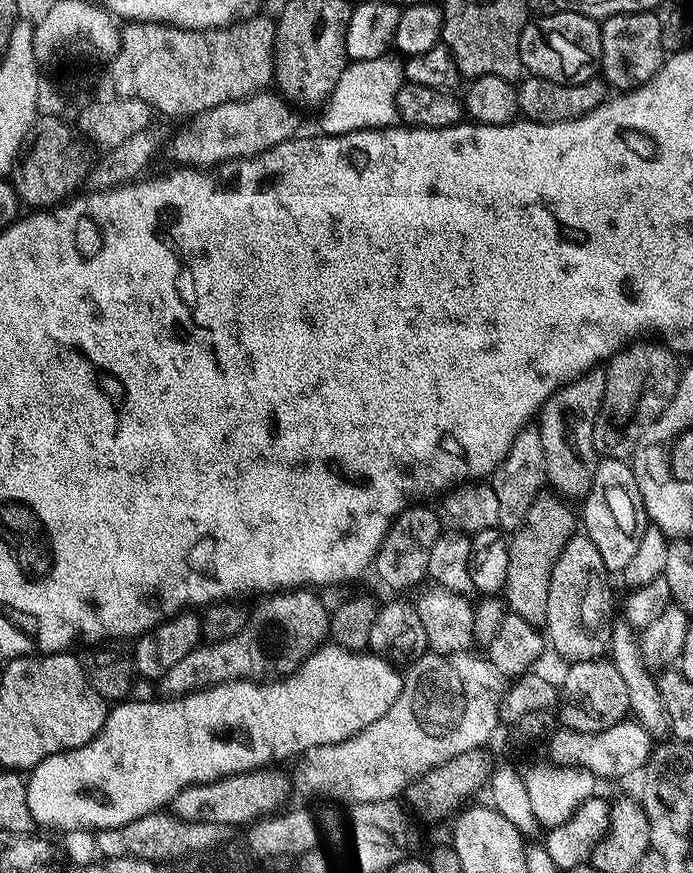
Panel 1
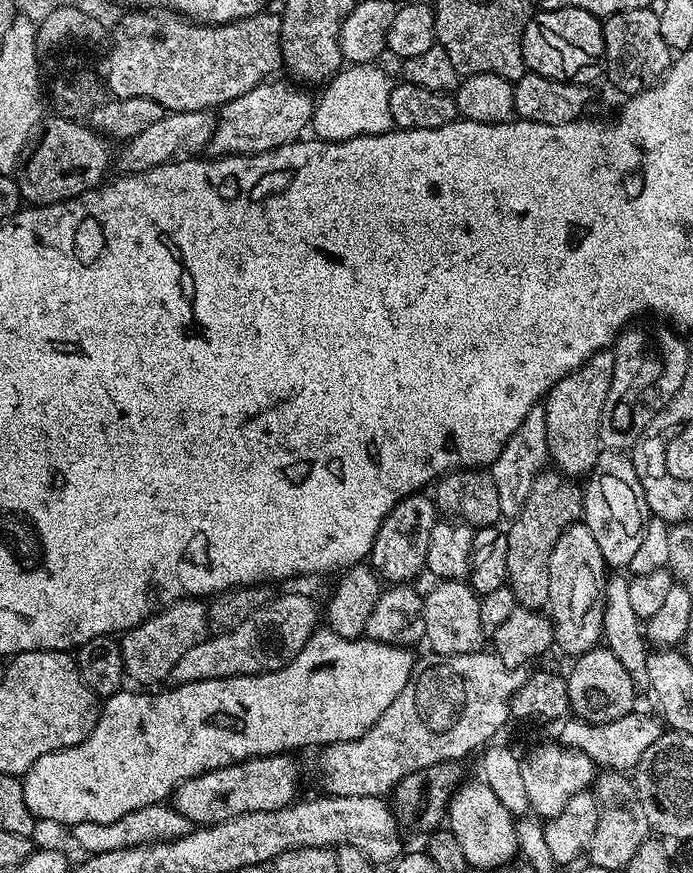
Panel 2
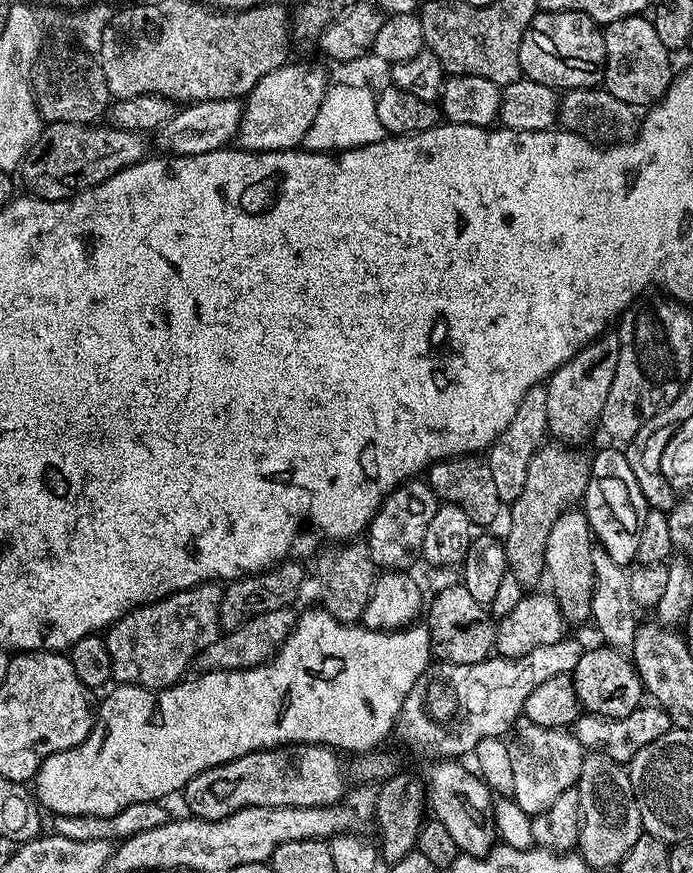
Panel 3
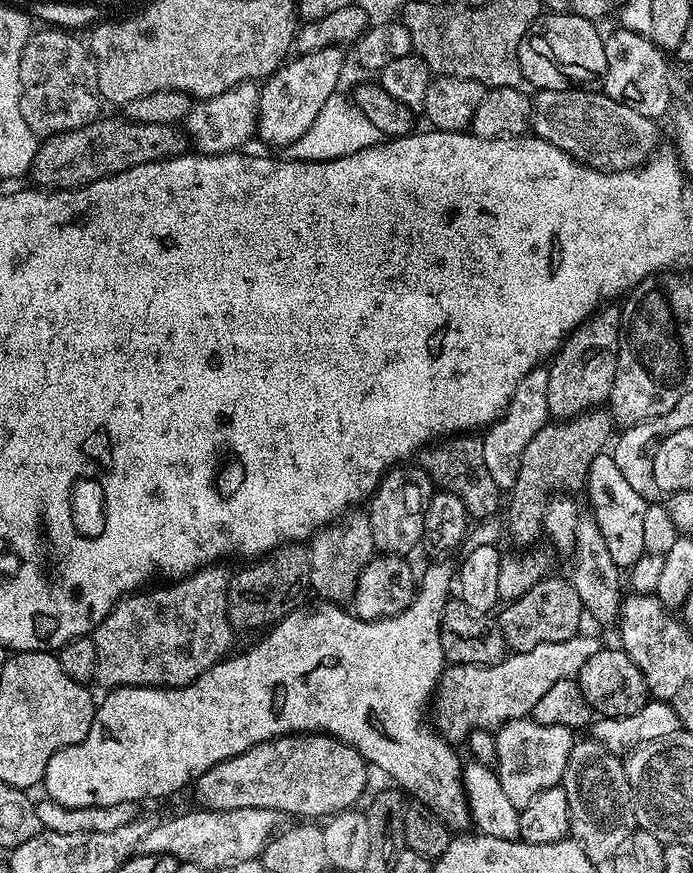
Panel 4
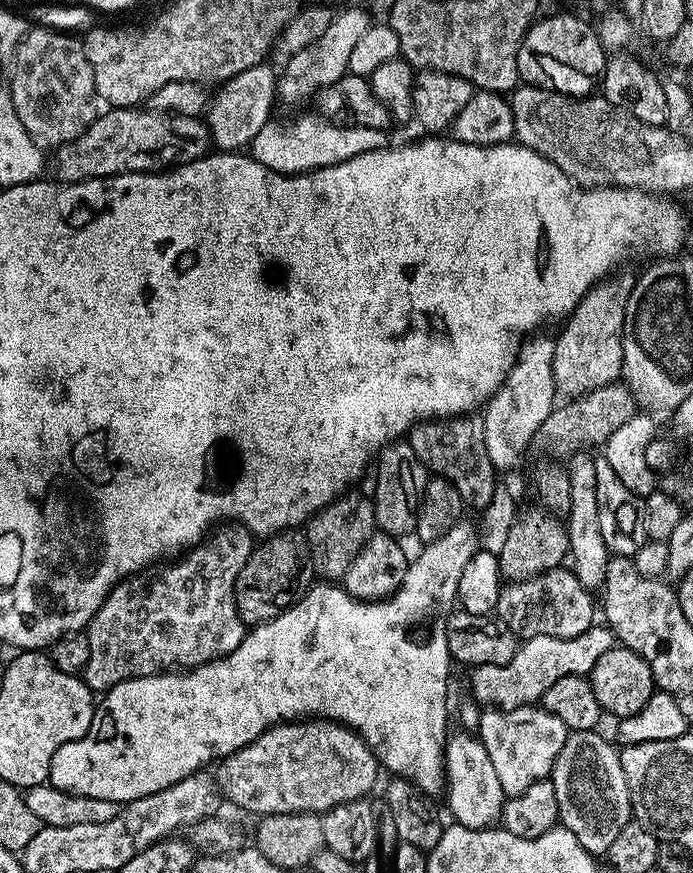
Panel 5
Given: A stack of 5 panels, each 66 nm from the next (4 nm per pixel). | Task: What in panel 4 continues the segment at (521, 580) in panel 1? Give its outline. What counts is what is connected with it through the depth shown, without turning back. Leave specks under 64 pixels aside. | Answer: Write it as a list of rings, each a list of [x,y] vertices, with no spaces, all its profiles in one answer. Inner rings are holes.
[[[589,410],[580,412],[577,416],[546,423],[542,426],[542,430],[538,430],[538,434],[534,434],[534,438],[530,438],[530,446],[526,446],[522,454],[518,478],[510,490],[509,496],[512,497],[509,500],[507,497],[506,500],[508,532],[516,543],[513,545],[532,546],[539,541],[536,539],[541,539],[544,515],[550,497],[561,490],[578,487],[581,489],[585,485],[590,462],[594,462],[594,458],[598,458],[598,454],[605,451],[613,435],[612,428],[614,429],[614,421],[611,411]],[[608,435],[610,435],[609,440]]]

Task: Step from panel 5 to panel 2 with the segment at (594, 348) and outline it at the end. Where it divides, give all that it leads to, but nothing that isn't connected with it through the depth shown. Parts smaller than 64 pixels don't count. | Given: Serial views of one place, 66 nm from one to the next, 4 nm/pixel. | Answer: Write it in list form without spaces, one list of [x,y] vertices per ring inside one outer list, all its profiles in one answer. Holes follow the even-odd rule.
[[[615,351],[595,352],[587,362],[562,377],[547,394],[542,407],[546,414],[546,438],[551,463],[565,476],[587,477],[602,451],[600,419],[610,382],[614,378]]]

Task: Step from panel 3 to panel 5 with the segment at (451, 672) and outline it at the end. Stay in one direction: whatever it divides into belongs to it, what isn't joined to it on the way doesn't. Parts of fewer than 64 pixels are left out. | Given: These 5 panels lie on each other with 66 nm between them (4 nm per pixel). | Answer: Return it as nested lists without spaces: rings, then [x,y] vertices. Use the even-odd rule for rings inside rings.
[[[593,626],[578,638],[550,638],[539,636],[524,640],[505,664],[481,664],[473,667],[472,696],[484,706],[505,708],[521,708],[523,704],[536,704],[543,701],[546,690],[558,682],[558,678],[567,676],[588,676],[594,662],[606,654],[606,650],[614,647],[614,633],[611,627]]]

